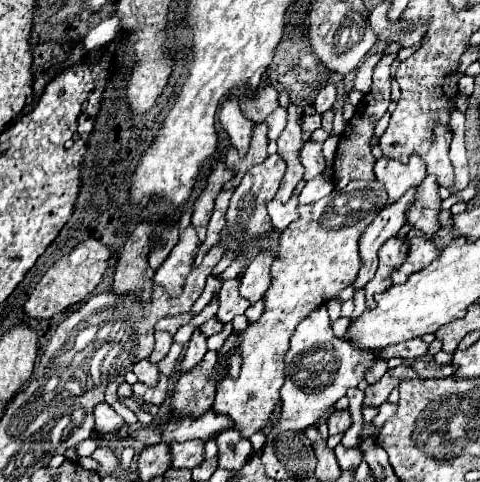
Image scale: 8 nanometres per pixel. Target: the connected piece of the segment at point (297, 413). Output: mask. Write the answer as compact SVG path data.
M320 306L314 310L306 324L300 322L292 340L290 350L286 356L286 380L280 390L282 394L282 418L274 424L274 428L268 432L266 442L270 442L278 432L282 430L304 430L312 426L320 416L328 412L328 408L340 400L348 388L358 386L364 374L374 366L378 360L376 354L370 350L360 350L352 346L344 338L336 338L332 334L332 328L328 324L328 312L326 306Z

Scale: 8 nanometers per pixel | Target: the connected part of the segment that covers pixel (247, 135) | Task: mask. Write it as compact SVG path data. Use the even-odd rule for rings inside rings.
M226 100L222 104L220 110L220 124L222 128L228 132L232 146L238 150L240 156L244 156L248 152L248 144L252 140L252 130L254 130L254 122L244 118L238 102L236 100Z

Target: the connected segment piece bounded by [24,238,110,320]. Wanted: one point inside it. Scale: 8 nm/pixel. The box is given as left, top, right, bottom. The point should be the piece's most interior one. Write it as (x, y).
(71, 279)

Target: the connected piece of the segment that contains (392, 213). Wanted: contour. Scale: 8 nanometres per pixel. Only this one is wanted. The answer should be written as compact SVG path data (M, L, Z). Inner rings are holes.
M408 190L400 200L386 206L372 224L364 230L360 236L360 256L362 256L362 268L358 272L358 278L354 282L354 288L364 288L366 282L374 276L378 266L378 250L380 246L398 234L398 230L404 226L404 212L408 210L408 204L412 202L414 190Z

